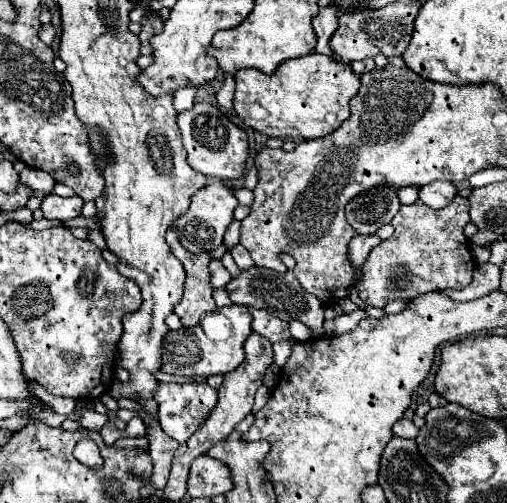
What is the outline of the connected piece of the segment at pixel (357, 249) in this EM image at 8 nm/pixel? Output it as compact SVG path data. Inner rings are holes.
M356 235L350 245L348 245L348 255L350 255L350 261L356 269L362 267L362 263L366 261L368 253L376 247L376 243L380 243L382 239L378 239L376 235Z

